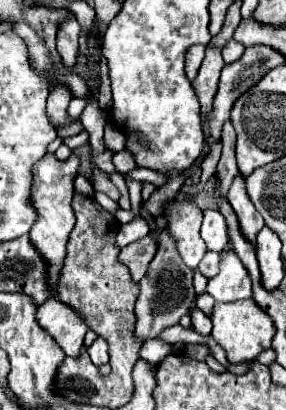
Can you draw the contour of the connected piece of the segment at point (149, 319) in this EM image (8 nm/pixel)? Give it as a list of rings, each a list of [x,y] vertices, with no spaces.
[[[163,228],[157,234],[157,254],[149,264],[147,276],[139,282],[141,294],[137,300],[137,336],[145,342],[149,338],[155,338],[161,330],[167,326],[179,324],[181,316],[189,312],[189,304],[195,300],[195,290],[193,290],[193,270],[187,268],[175,248],[175,238]]]

